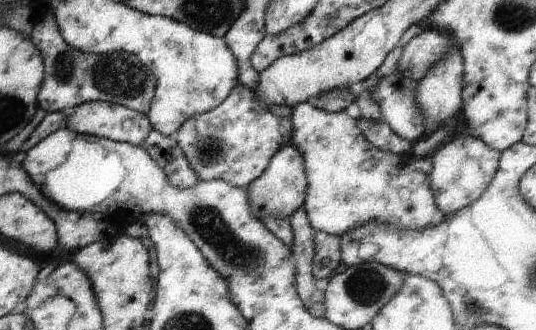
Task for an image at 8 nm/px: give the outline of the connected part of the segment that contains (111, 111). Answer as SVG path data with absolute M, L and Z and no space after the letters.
M101 100L85 102L73 107L67 113L65 128L77 132L82 137L100 138L104 141L127 142L132 146L140 146L150 134L152 125L146 115L132 109Z

